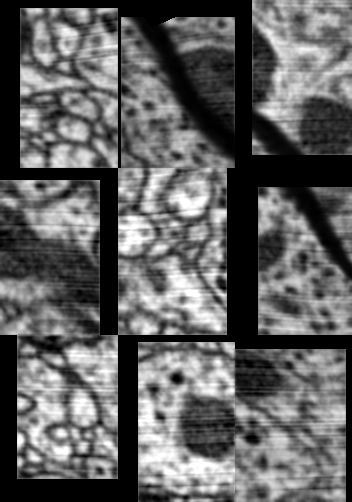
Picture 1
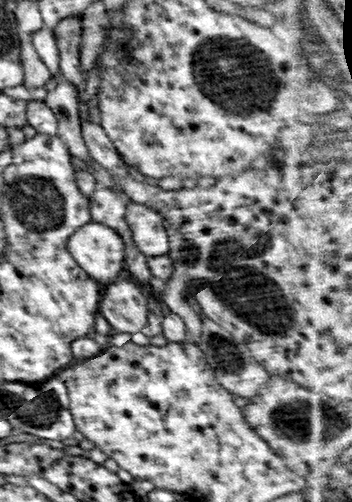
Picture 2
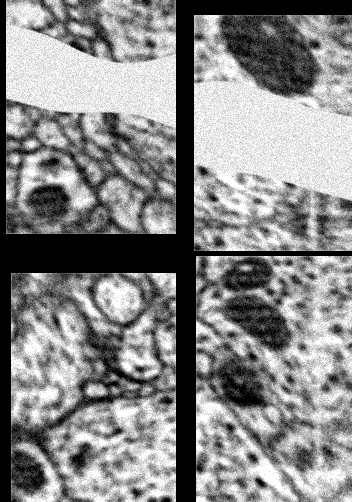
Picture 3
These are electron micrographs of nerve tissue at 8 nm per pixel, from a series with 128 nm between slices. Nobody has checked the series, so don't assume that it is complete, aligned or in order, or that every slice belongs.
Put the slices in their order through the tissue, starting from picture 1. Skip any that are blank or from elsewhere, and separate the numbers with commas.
1, 3, 2

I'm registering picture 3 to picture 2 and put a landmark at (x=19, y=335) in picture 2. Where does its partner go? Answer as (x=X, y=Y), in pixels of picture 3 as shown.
(x=36, y=373)

